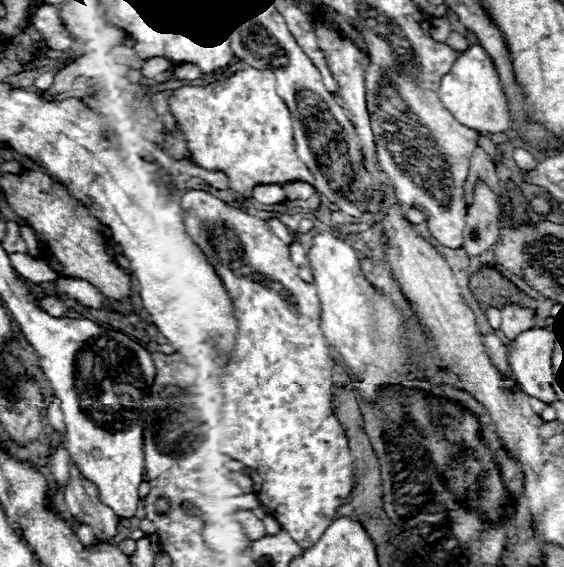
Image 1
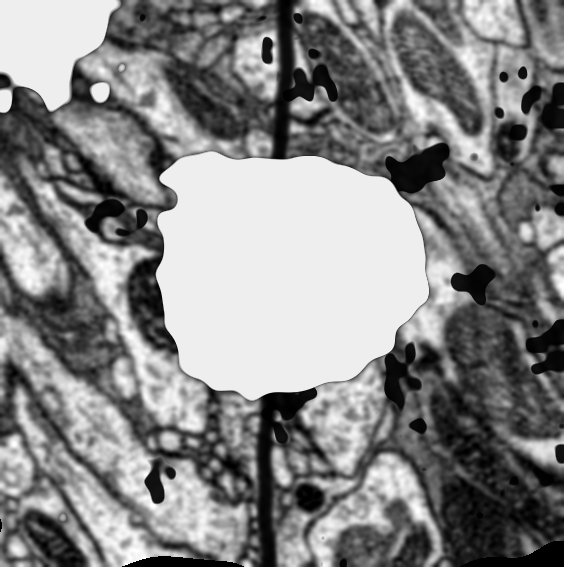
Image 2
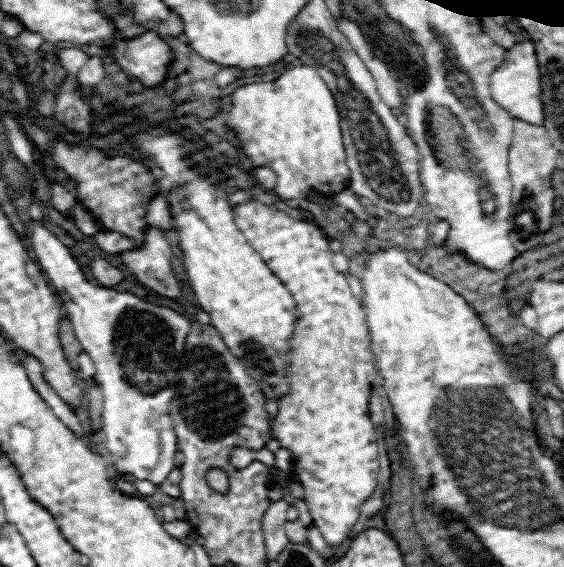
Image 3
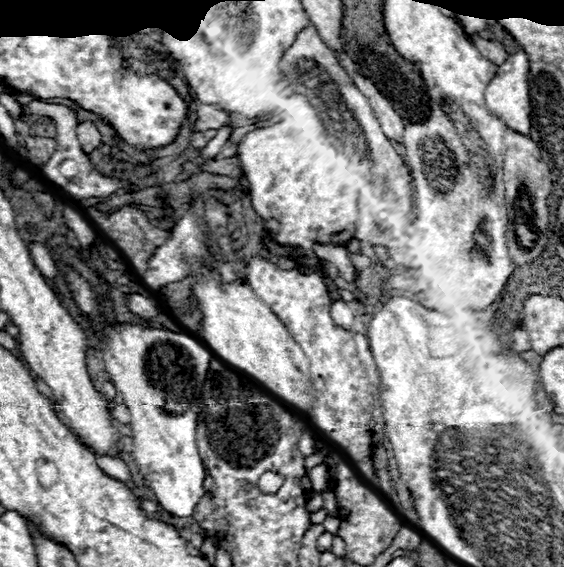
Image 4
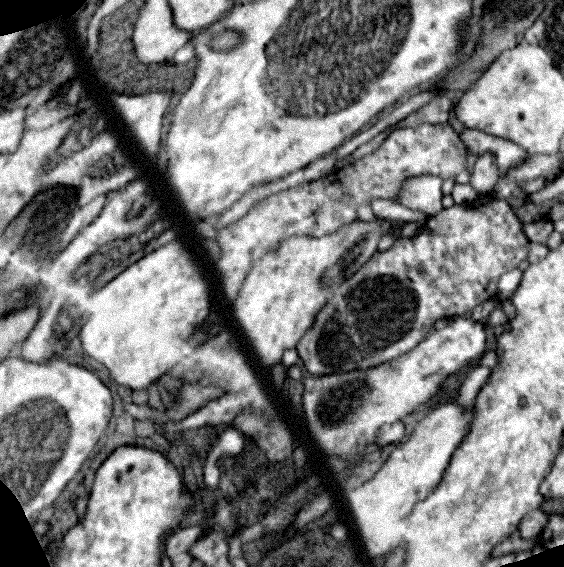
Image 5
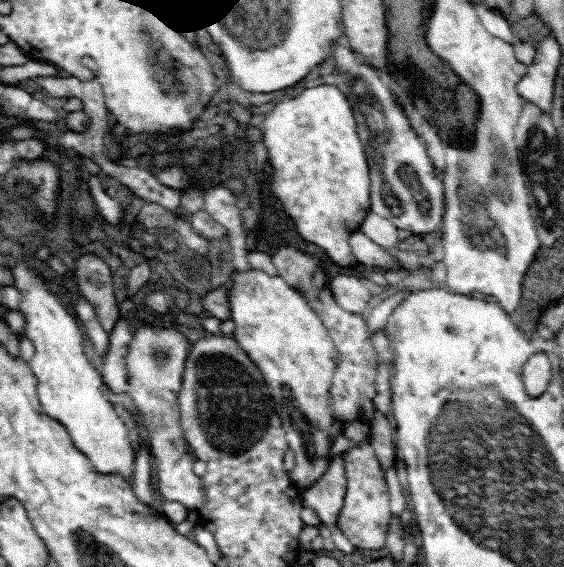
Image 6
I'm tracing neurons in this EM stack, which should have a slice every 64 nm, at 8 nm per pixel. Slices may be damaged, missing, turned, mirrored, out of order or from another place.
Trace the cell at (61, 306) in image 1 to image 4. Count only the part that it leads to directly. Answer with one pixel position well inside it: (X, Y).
(140, 306)

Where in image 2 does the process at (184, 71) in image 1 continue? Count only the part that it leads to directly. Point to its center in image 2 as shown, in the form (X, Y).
(228, 14)

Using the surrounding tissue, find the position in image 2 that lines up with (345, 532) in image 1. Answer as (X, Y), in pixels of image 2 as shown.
(388, 458)

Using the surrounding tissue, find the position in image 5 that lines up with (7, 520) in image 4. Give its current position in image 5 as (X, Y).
(548, 496)

